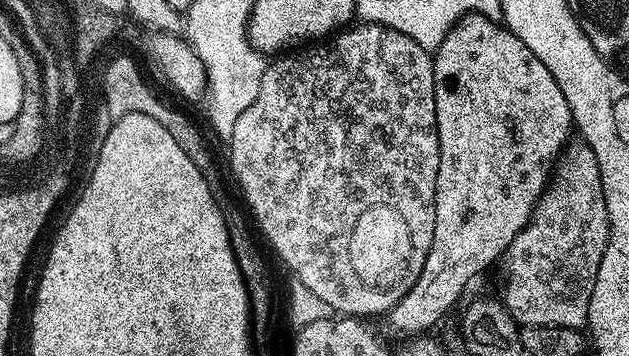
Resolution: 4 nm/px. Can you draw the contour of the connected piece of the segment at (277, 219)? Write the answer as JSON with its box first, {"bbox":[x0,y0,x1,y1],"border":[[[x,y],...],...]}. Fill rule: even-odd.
{"bbox":[227,23,440,319],"border":[[[367,23],[353,24],[323,43],[301,49],[304,49],[301,53],[289,52],[287,55],[277,56],[273,60],[277,61],[273,65],[271,62],[265,68],[258,99],[254,99],[254,103],[250,103],[246,111],[242,111],[238,123],[234,123],[234,131],[227,142],[228,161],[232,164],[232,173],[236,176],[241,191],[244,192],[243,204],[250,210],[255,228],[258,233],[260,228],[260,233],[268,240],[269,247],[280,256],[281,263],[292,272],[291,276],[310,287],[310,290],[314,291],[323,302],[328,303],[337,314],[357,319],[372,319],[368,317],[374,316],[375,313],[384,315],[391,311],[402,299],[402,295],[406,295],[406,291],[414,287],[422,271],[422,259],[426,259],[426,247],[430,247],[430,239],[434,239],[430,237],[430,233],[424,233],[420,227],[416,229],[414,223],[416,209],[412,207],[412,201],[416,201],[414,195],[420,195],[420,201],[434,203],[436,194],[440,144],[436,134],[433,54],[427,49],[418,47],[418,43],[414,43],[410,35],[402,35],[402,31],[394,31],[385,25]]]}

